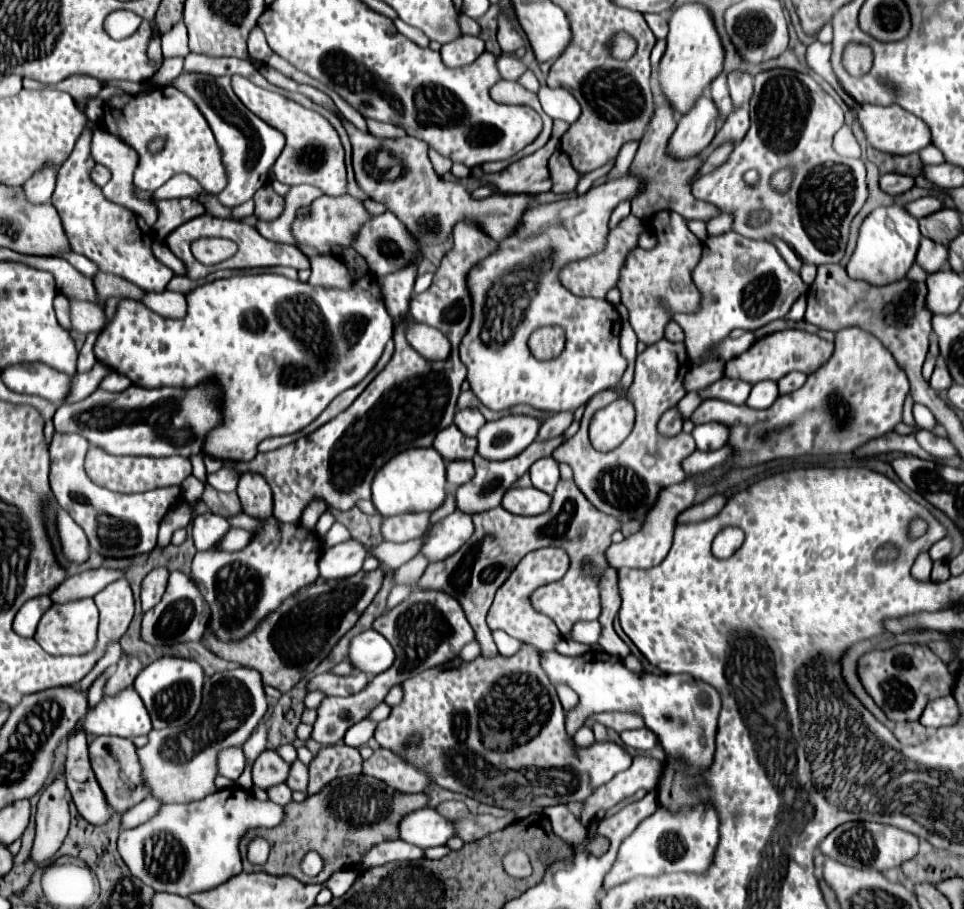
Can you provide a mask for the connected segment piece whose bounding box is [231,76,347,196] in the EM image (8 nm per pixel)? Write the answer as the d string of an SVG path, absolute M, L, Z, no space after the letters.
M233 76L231 84L233 84L237 98L253 114L257 114L261 120L265 120L273 128L279 128L287 138L287 144L285 144L281 156L273 164L273 176L279 182L283 182L287 186L313 184L327 196L343 196L343 192L347 192L343 146L341 146L341 140L339 140L337 132L333 130L333 126L321 114L297 104L295 100L291 100L279 92L259 88L249 78Z

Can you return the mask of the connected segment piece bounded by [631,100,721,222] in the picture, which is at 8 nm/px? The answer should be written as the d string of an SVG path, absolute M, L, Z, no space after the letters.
M663 100L655 108L655 114L653 114L649 126L647 126L647 132L641 138L637 156L635 156L633 166L631 166L633 172L637 172L639 176L645 176L645 178L651 180L649 182L649 192L645 192L645 196L637 196L637 200L631 202L631 214L645 220L645 218L653 216L653 212L657 212L661 208L669 208L669 210L675 210L677 214L681 214L687 220L709 222L711 218L719 216L721 210L717 206L711 206L707 202L697 200L691 194L691 188L689 188L691 176L697 172L699 166L702 166L704 160L700 156L681 160L667 154L667 138L673 134L675 128L677 128L677 112L671 108L671 104L667 100Z

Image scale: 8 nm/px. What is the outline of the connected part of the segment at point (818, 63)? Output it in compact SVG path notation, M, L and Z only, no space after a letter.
M815 40L807 48L807 64L809 64L811 70L815 70L817 74L821 74L835 88L835 92L843 98L843 102L847 100L847 104L853 104L853 98L849 94L845 94L845 88L841 86L839 78L833 72L833 66L831 66L831 50L833 50L831 44L823 44L823 42Z

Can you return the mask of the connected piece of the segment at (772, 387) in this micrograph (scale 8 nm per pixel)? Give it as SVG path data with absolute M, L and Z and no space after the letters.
M765 380L765 382L753 386L751 396L747 400L747 406L749 408L757 408L757 410L763 410L763 408L769 408L777 398L779 398L777 384L769 384L769 380Z

